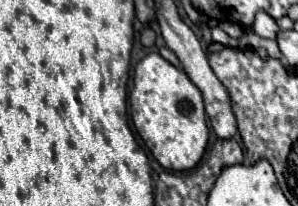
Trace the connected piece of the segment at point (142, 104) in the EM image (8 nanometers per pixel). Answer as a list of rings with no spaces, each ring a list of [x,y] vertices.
[[[158,53],[146,55],[134,69],[134,89],[130,93],[130,115],[146,147],[152,151],[154,159],[164,169],[186,171],[200,161],[208,145],[208,127],[206,127],[202,93],[188,79],[184,71],[170,65]]]

